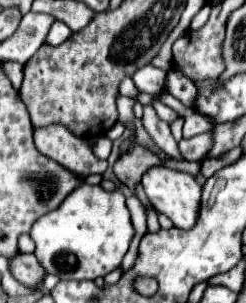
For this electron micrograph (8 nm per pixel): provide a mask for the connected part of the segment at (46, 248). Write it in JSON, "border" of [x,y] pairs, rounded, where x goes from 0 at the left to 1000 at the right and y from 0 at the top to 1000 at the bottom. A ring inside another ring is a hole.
{"border":[[[346,601],[313,627],[297,627],[232,693],[167,713],[126,759],[126,785],[150,805],[142,825],[150,858],[167,865],[191,904],[224,904],[248,924],[386,924],[402,911],[435,911],[492,871],[541,779],[549,759],[533,739],[524,693],[508,680],[500,634],[492,627],[435,634],[411,614],[362,614]]]}

